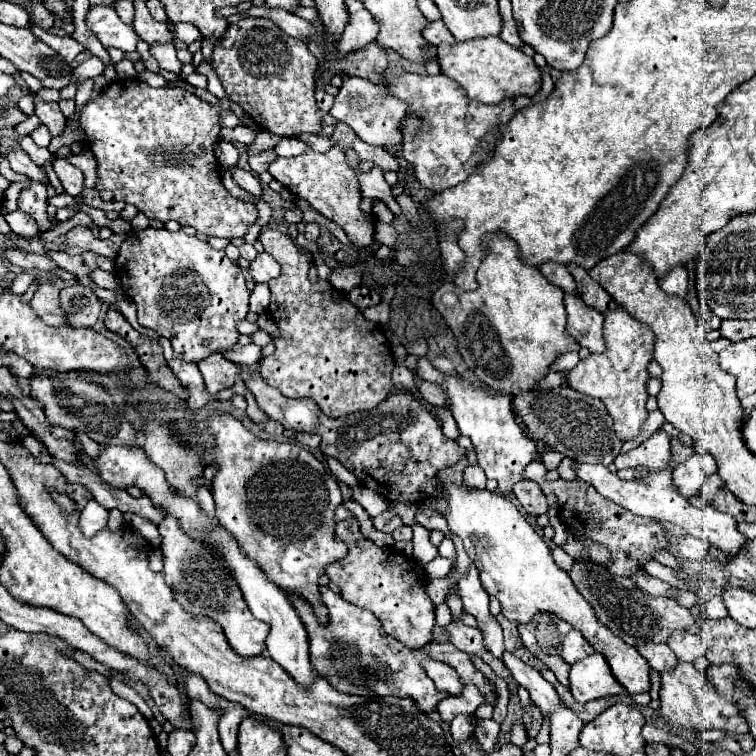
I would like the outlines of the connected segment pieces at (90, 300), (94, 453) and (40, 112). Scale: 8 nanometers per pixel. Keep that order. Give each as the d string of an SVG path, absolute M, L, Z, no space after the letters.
M72 281L60 291L60 307L72 329L94 327L100 315L100 303L94 291L80 281Z
M76 431L76 435L78 435L78 439L80 439L82 445L84 445L84 453L86 453L90 459L98 459L100 453L102 453L102 447L100 447L96 441L88 439L88 435L82 433L82 431Z
M34 95L34 103L36 103L36 115L42 121L42 125L48 127L50 135L52 137L62 135L64 127L66 127L66 117L58 109L58 103L46 103L46 101L38 99L36 95Z

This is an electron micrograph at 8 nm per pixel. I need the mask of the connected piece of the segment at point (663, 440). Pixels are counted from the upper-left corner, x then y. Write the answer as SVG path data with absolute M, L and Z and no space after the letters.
M656 431L640 447L618 455L614 465L616 469L644 465L650 471L664 471L668 467L668 459L670 459L670 437L664 431Z

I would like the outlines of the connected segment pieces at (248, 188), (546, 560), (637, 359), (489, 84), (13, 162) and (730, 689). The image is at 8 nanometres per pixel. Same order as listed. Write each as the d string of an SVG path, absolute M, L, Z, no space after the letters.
M234 167L234 181L252 197L256 197L258 201L262 201L262 183L258 181L258 177L254 177L252 173L246 173L240 167Z
M446 485L446 491L450 493L446 513L448 527L464 541L468 555L472 549L472 561L480 573L482 585L490 595L498 597L502 615L508 621L528 623L536 613L552 613L570 623L572 629L578 629L584 639L606 657L614 677L626 687L630 695L650 689L650 667L646 659L638 653L636 647L626 645L596 619L592 605L576 591L570 575L554 563L544 539L530 527L530 523L510 499L486 489L466 489L464 485Z
M618 307L616 311L604 315L604 341L606 351L580 361L572 371L566 373L566 381L572 389L600 399L614 419L616 435L622 441L630 441L638 435L642 423L648 417L646 381L650 375L646 371L646 365L652 361L654 335L646 325L638 323L622 307Z
M500 37L472 39L456 45L440 43L438 63L442 73L462 85L470 99L480 103L500 103L502 99L516 99L520 95L534 97L542 87L542 71L532 57L516 47L510 47Z
M16 149L8 155L10 159L10 167L16 171L16 173L22 173L26 177L30 177L32 181L38 181L38 183L46 183L46 173L42 167L34 165L32 159L22 151L22 149Z
M710 665L708 667L708 677L710 681L722 691L722 695L734 695L734 683L742 681L736 667L732 665Z

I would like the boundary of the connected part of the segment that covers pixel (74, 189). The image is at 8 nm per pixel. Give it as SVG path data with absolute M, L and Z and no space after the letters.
M56 159L54 161L54 171L56 171L58 179L62 181L62 187L64 187L64 191L68 195L76 197L76 195L82 193L82 189L84 189L84 175L82 175L82 171L78 167L70 165L66 159Z

